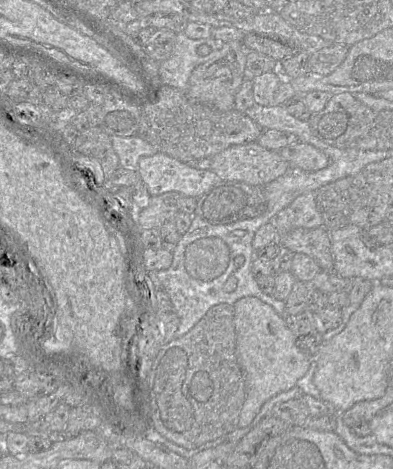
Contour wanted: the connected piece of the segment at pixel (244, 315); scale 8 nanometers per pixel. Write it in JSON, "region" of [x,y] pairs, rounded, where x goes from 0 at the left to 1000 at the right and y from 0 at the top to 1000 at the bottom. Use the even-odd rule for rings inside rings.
{"region":[[[618,633],[598,644],[601,761],[623,806],[623,855],[603,910],[639,904],[669,861],[695,844],[746,827],[784,791],[794,765],[766,748],[751,719],[692,652],[651,633]]]}

